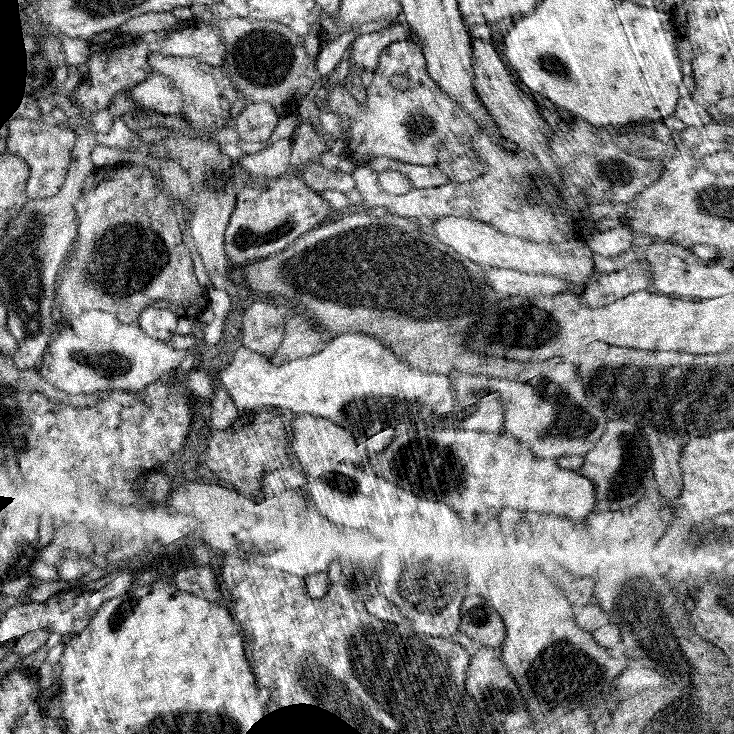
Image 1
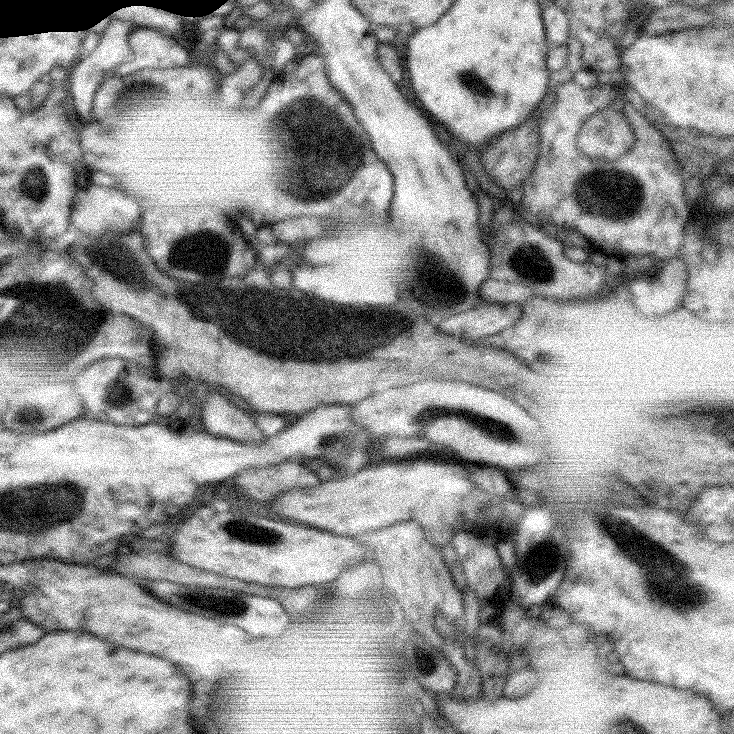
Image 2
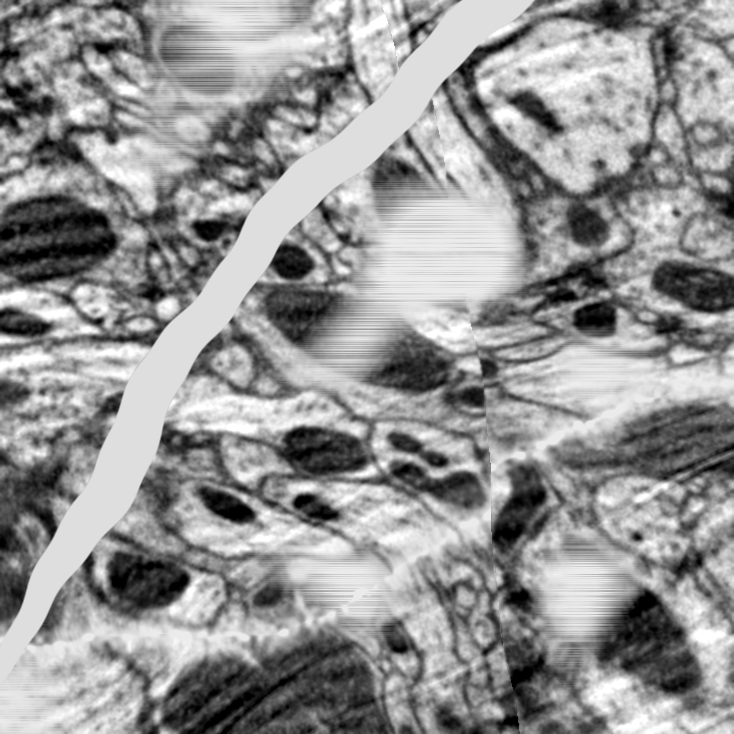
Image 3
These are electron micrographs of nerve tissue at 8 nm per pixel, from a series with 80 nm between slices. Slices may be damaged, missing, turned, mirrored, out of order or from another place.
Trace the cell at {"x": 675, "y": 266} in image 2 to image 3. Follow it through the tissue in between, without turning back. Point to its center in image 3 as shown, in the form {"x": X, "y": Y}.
{"x": 684, "y": 353}

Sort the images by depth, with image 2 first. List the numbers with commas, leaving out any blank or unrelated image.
2, 3, 1

